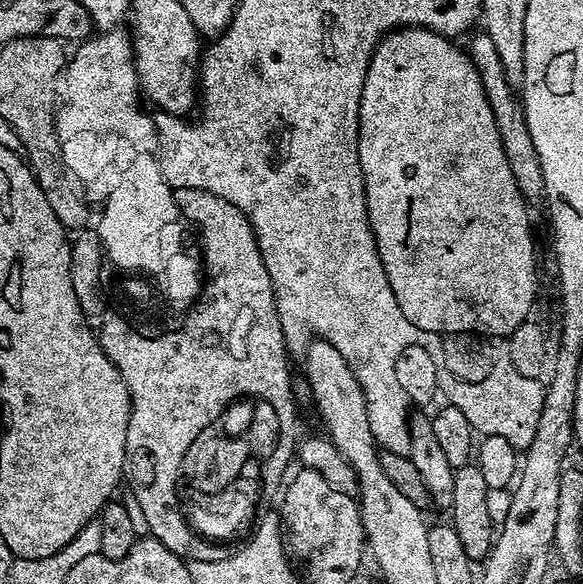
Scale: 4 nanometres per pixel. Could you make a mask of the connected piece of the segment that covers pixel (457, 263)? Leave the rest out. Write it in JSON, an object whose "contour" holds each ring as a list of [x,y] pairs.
{"contour":[[[398,27],[378,40],[367,67],[367,75],[363,79],[363,95],[359,103],[357,150],[361,174],[365,180],[365,206],[369,226],[377,244],[377,257],[383,263],[383,271],[387,275],[387,283],[391,283],[391,291],[395,291],[395,303],[399,303],[399,311],[403,311],[403,315],[407,315],[407,319],[411,319],[411,323],[415,323],[419,331],[438,335],[494,333],[500,339],[505,339],[521,323],[530,320],[533,296],[537,293],[537,261],[533,258],[533,233],[529,230],[530,206],[521,196],[515,183],[515,175],[511,175],[499,127],[495,123],[493,108],[485,97],[479,71],[473,66],[468,52],[462,46],[460,49],[453,44],[457,43],[444,33],[424,27]]]}

